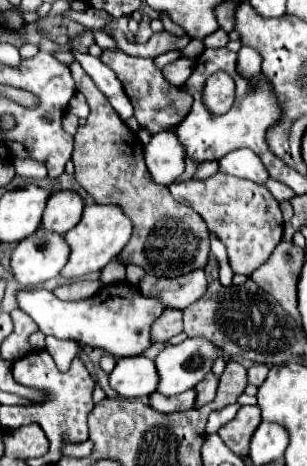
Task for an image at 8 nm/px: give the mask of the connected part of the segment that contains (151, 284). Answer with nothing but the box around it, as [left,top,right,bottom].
[139,268,207,310]

